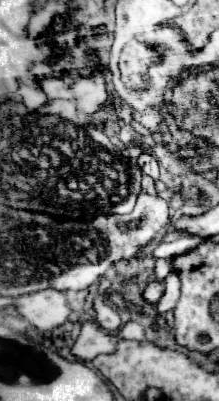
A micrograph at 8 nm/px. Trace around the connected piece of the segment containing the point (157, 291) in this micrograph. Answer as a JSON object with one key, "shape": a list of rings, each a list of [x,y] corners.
{"shape":[[[152,281],[152,283],[146,285],[146,289],[142,293],[142,299],[150,305],[156,305],[162,295],[164,295],[164,281]]]}

